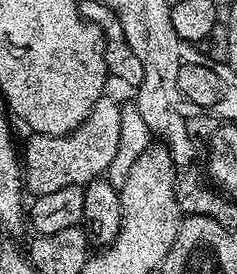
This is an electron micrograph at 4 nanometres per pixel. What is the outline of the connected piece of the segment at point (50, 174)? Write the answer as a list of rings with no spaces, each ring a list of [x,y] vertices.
[[[104,96],[87,116],[86,123],[78,126],[71,134],[48,136],[31,133],[26,142],[26,154],[24,150],[25,181],[38,186],[38,194],[47,194],[65,186],[85,187],[87,182],[101,179],[120,145],[121,115],[122,106],[114,103],[110,96]]]

